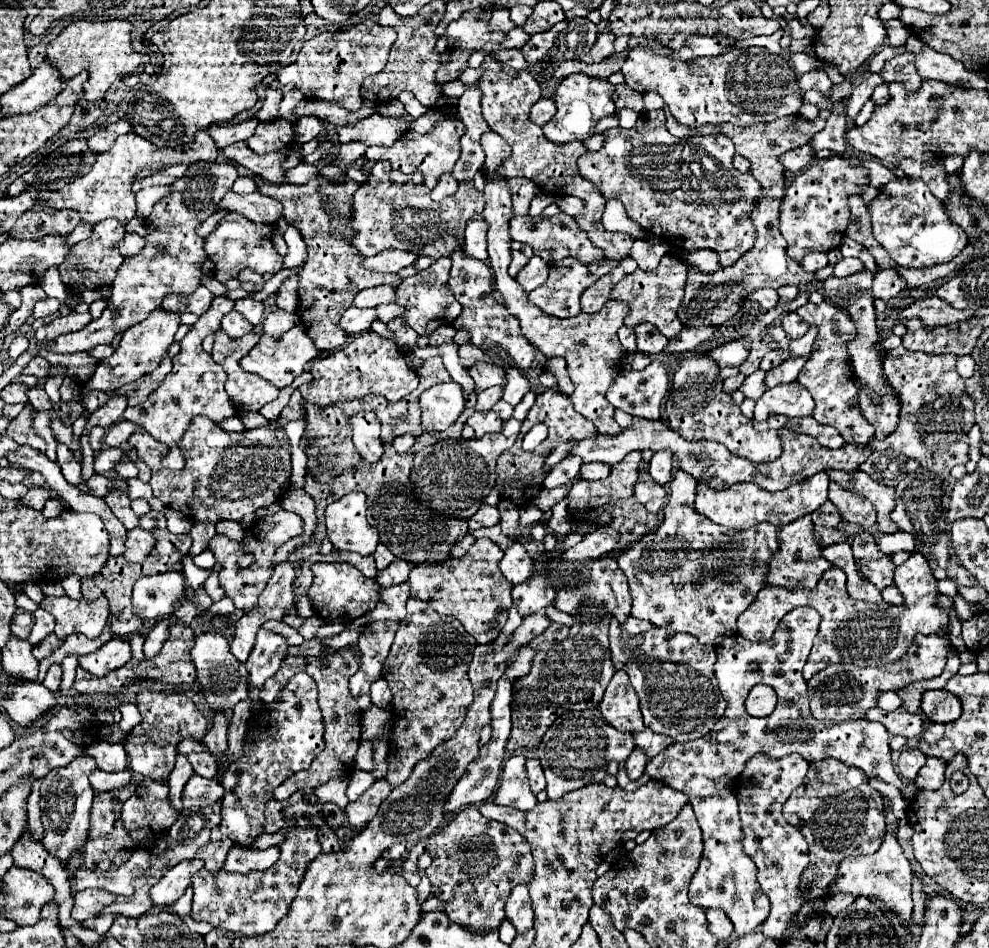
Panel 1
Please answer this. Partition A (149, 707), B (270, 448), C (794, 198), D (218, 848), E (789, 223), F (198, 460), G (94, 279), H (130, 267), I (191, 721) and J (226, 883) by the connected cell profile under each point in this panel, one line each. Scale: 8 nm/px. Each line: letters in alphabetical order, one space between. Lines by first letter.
A I
B F
C E
D
G
H
J

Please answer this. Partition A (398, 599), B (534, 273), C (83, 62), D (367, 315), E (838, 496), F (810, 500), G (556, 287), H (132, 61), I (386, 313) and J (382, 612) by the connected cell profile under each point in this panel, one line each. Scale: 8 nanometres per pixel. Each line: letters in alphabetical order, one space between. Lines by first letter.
A J
B
C H
D
E
F
G
I

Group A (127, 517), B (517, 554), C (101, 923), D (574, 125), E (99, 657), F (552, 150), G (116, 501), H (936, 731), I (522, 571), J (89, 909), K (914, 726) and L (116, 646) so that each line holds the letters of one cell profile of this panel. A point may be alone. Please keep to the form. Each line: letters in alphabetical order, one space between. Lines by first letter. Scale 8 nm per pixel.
A G
B I
C
D
E L
F
H
J
K

